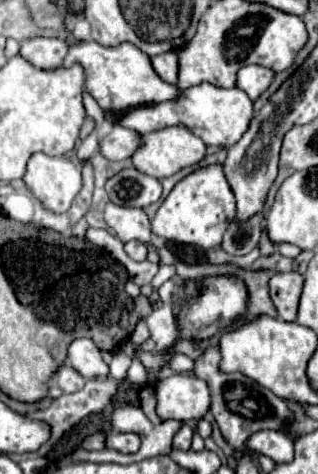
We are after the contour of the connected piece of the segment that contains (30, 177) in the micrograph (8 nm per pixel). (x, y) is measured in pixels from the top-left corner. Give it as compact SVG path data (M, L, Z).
M34 153L24 175L26 187L54 213L64 213L82 189L80 167L66 157Z

